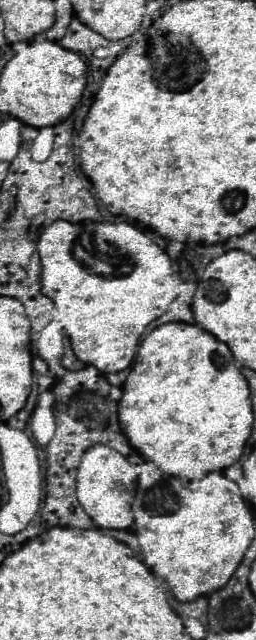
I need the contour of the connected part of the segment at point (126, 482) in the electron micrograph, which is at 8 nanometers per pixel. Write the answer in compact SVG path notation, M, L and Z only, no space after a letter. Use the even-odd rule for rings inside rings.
M93 444L83 452L79 470L77 470L77 488L75 496L83 510L101 526L101 528L131 528L131 494L135 488L137 470L135 464L125 460L121 452L109 444Z

